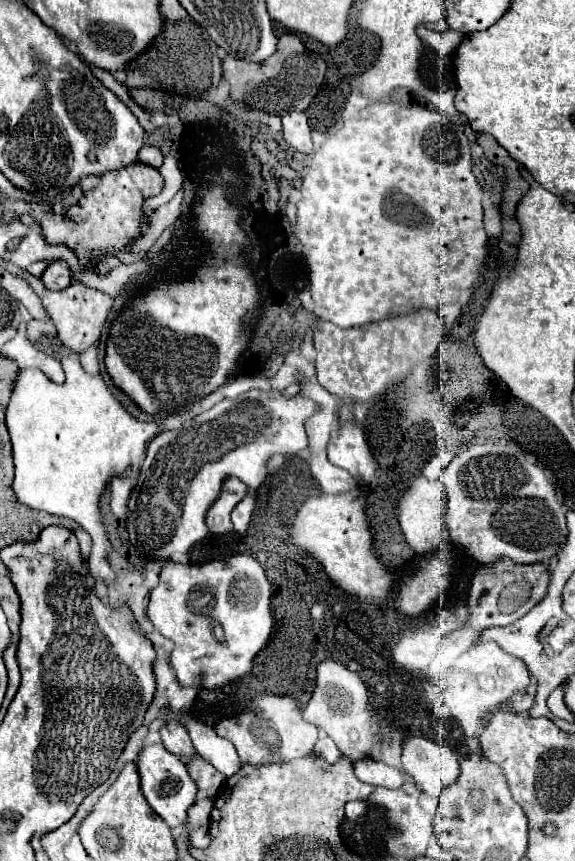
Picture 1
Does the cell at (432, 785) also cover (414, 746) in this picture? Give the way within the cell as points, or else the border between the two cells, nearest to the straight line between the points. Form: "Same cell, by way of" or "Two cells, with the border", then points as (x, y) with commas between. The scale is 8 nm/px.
Same cell, by way of (417, 766)

